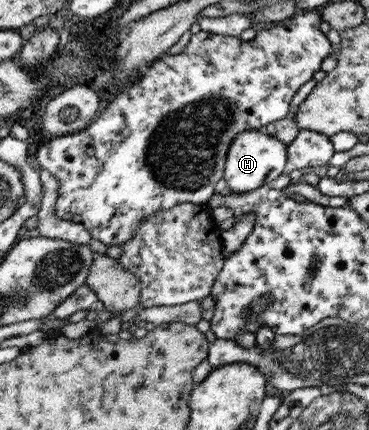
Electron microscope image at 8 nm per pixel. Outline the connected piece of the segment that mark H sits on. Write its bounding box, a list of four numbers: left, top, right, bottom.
[223,129,288,194]

